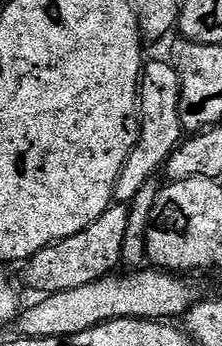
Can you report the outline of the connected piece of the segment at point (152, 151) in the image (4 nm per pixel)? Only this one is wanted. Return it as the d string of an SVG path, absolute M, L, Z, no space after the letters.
M168 59L153 60L146 63L141 73L139 93L139 131L137 141L117 179L115 200L128 205L147 186L149 180L169 163L169 156L183 139L183 129L179 118L179 98L181 97L181 76Z

